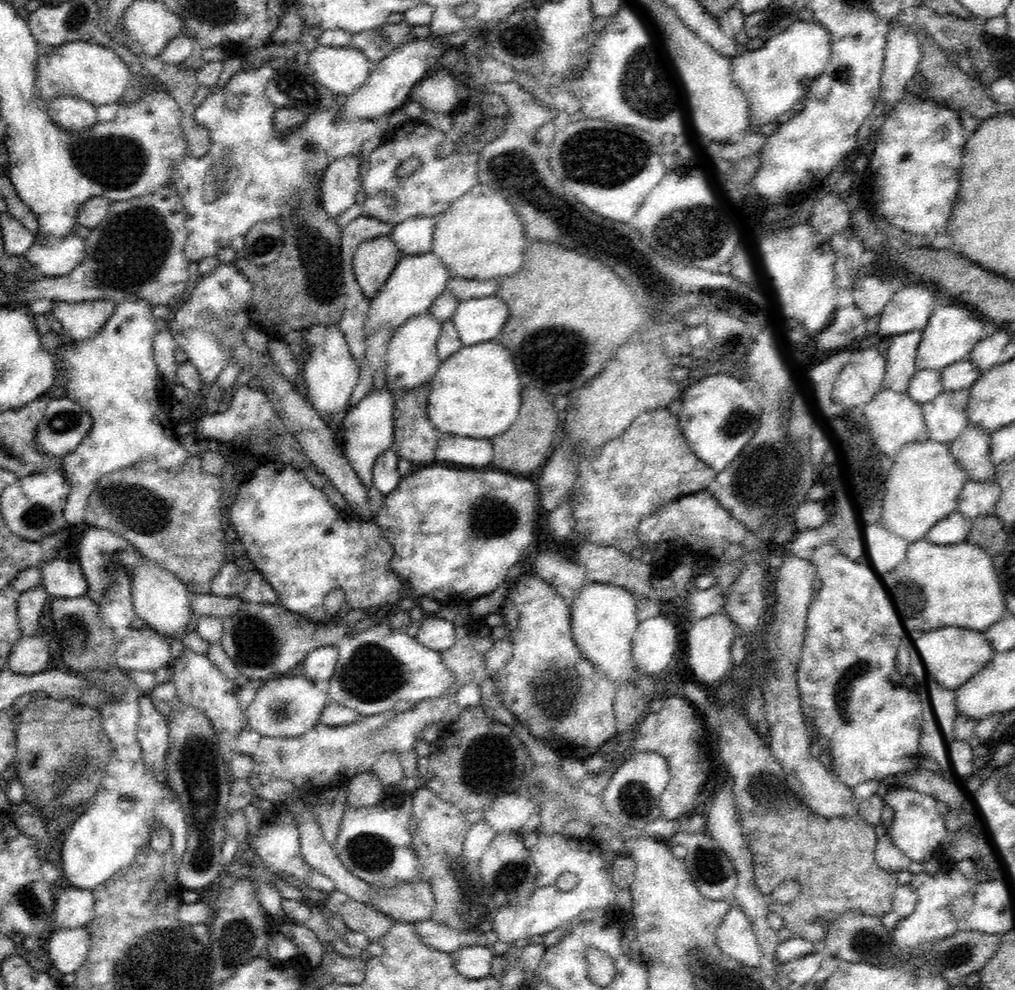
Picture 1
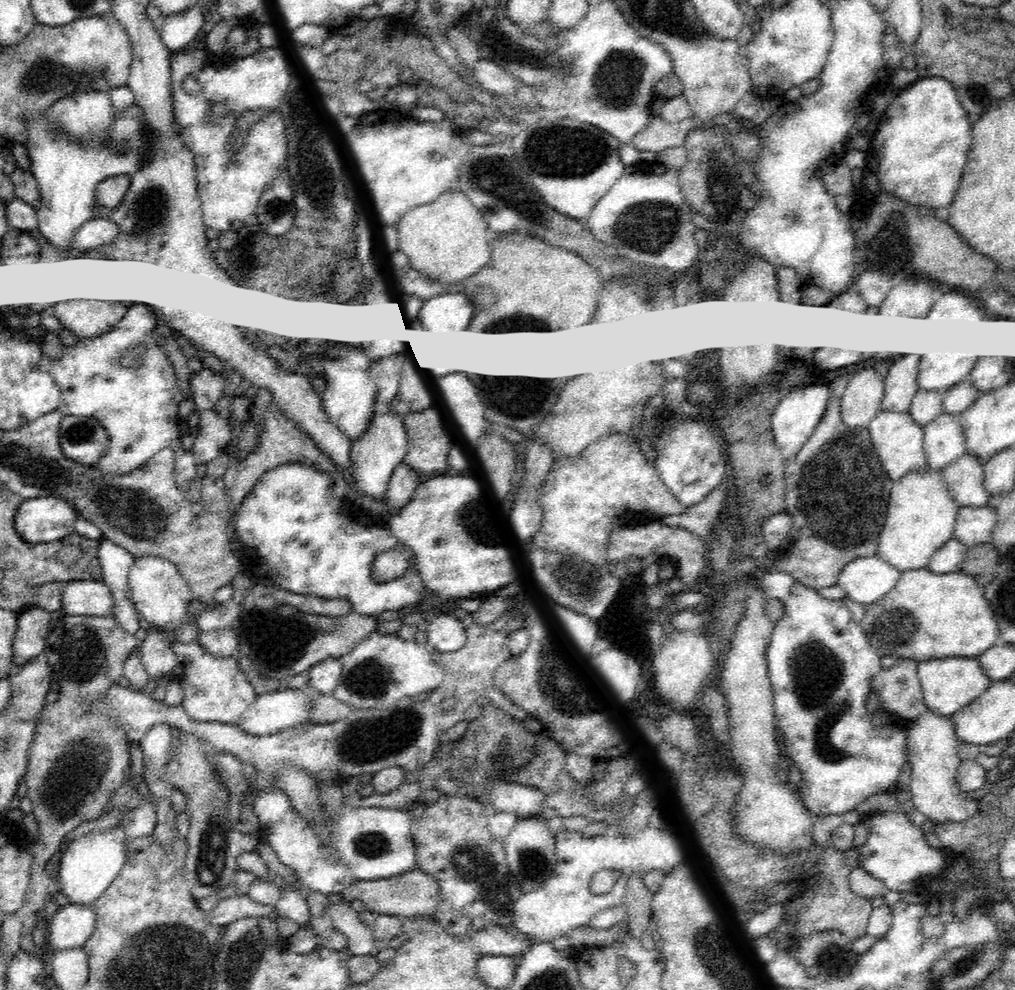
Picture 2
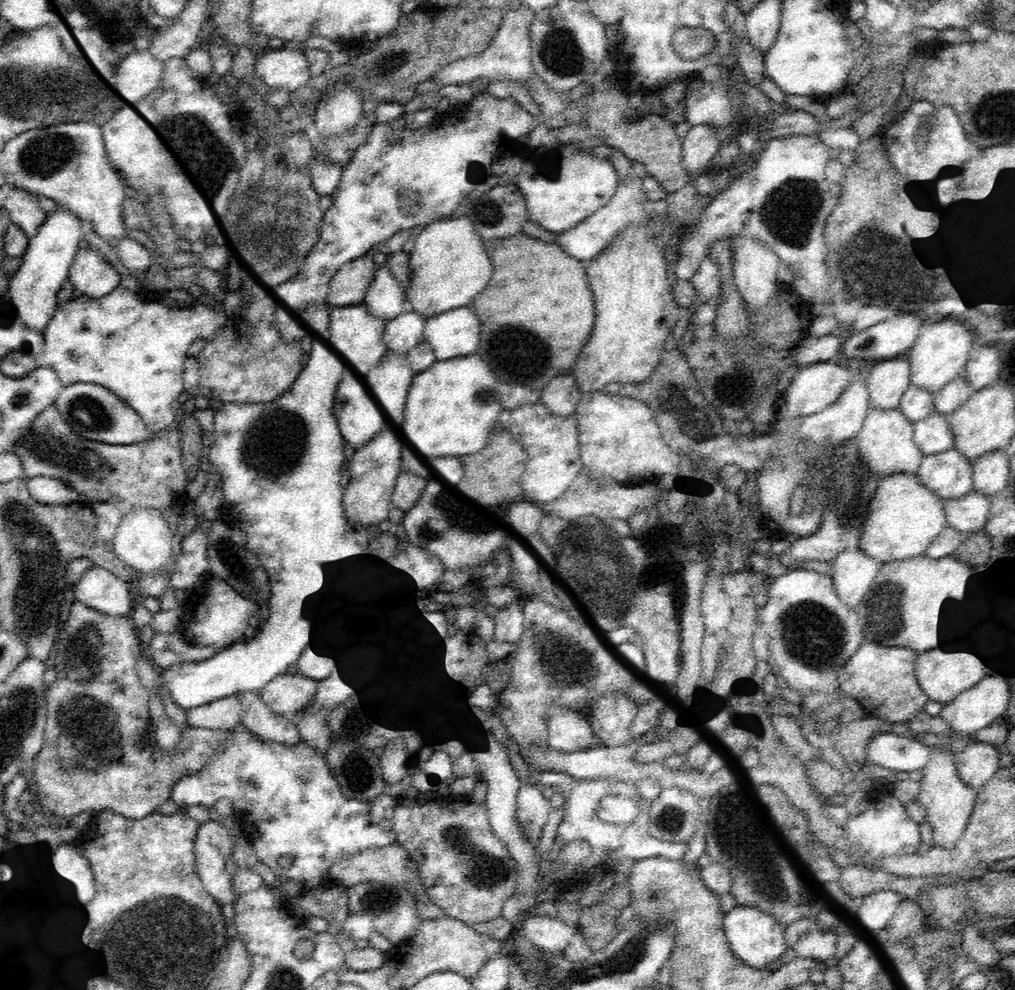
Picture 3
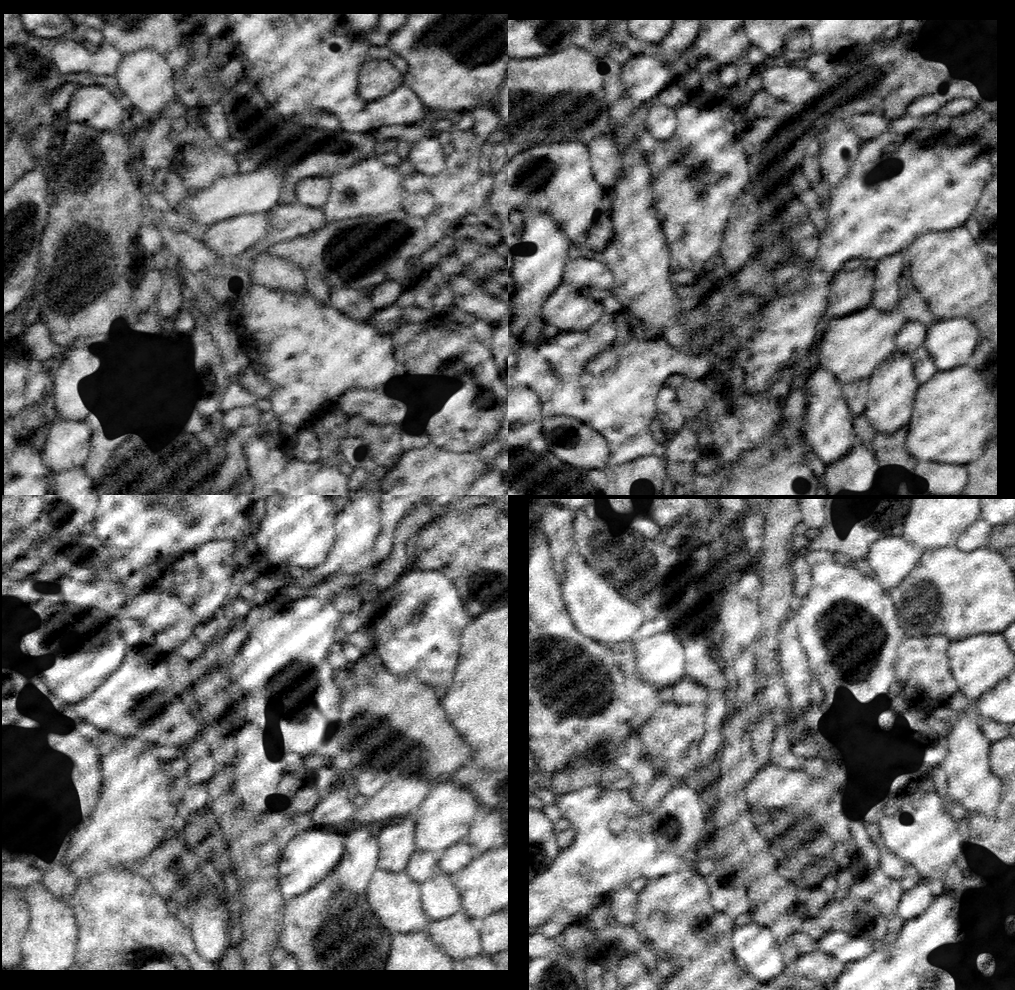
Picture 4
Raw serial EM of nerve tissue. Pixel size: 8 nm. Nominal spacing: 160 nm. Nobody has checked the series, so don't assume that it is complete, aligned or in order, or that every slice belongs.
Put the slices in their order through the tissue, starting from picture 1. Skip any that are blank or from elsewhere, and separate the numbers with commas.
1, 2, 4, 3

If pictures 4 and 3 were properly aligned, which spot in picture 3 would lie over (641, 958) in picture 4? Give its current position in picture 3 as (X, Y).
(633, 944)

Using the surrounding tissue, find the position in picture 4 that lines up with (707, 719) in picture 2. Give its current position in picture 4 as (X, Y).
(755, 694)

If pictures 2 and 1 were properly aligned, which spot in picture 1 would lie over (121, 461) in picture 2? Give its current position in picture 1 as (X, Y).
(113, 447)

